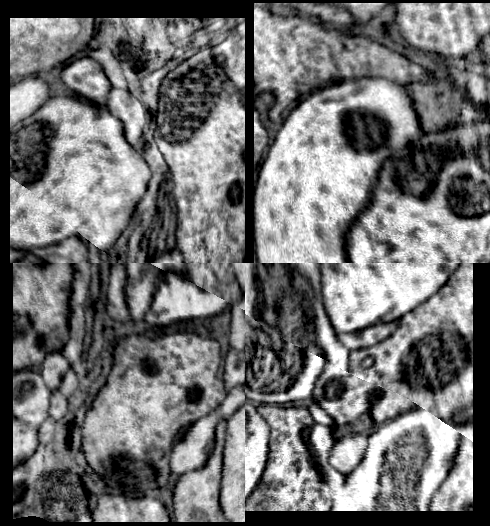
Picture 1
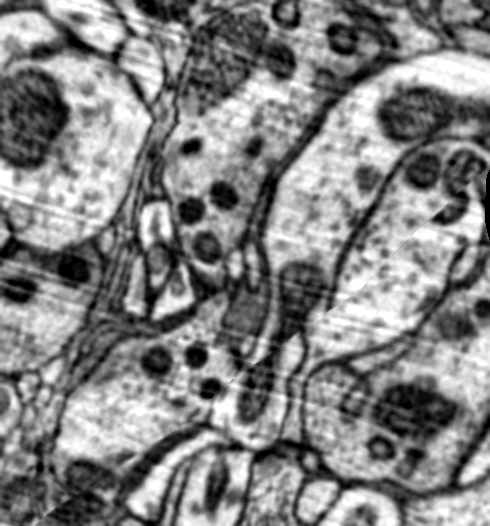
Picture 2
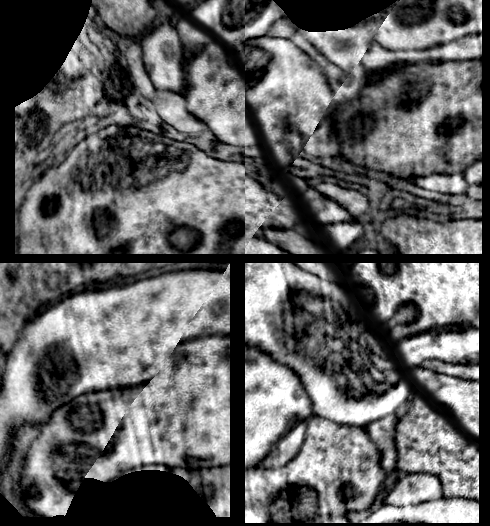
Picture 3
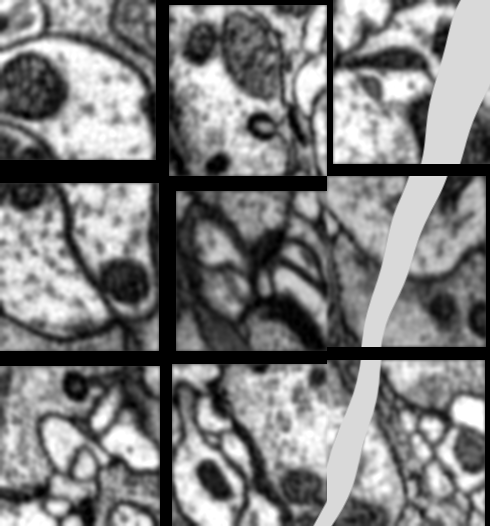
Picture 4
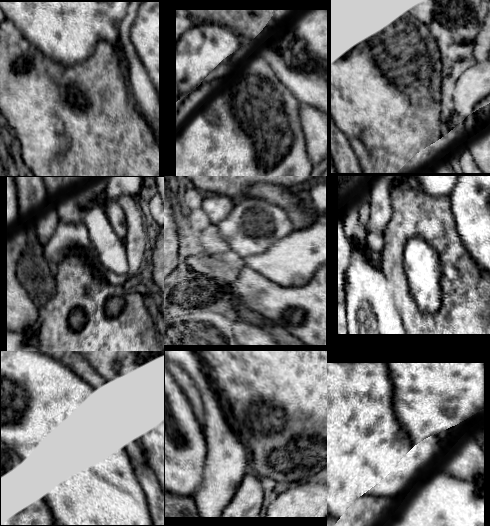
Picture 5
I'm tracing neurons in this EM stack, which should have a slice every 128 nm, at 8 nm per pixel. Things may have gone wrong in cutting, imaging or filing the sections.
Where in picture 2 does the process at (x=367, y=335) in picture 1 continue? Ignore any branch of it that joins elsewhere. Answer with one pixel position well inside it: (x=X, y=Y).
(x=364, y=364)

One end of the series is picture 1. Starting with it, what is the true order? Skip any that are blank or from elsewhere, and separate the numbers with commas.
1, 3, 2, 5, 4

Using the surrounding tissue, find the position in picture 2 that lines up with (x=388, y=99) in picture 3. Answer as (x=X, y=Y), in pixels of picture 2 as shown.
(x=28, y=273)

